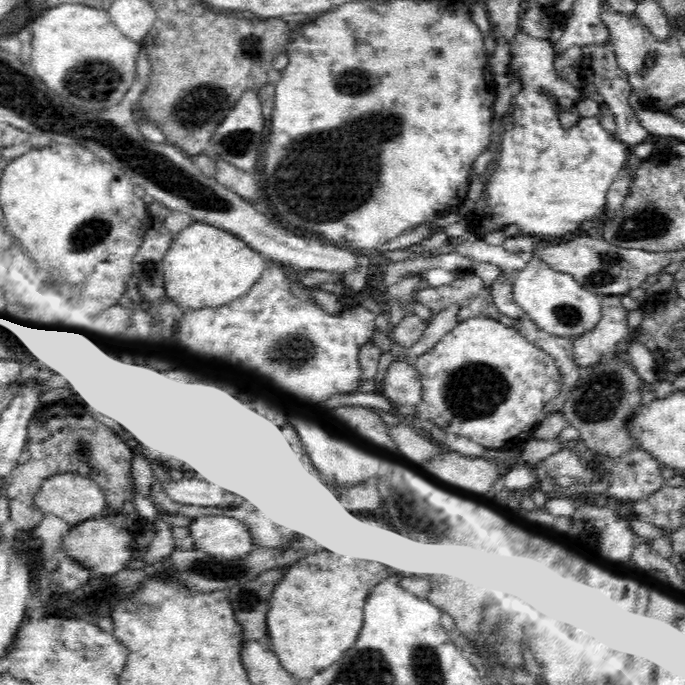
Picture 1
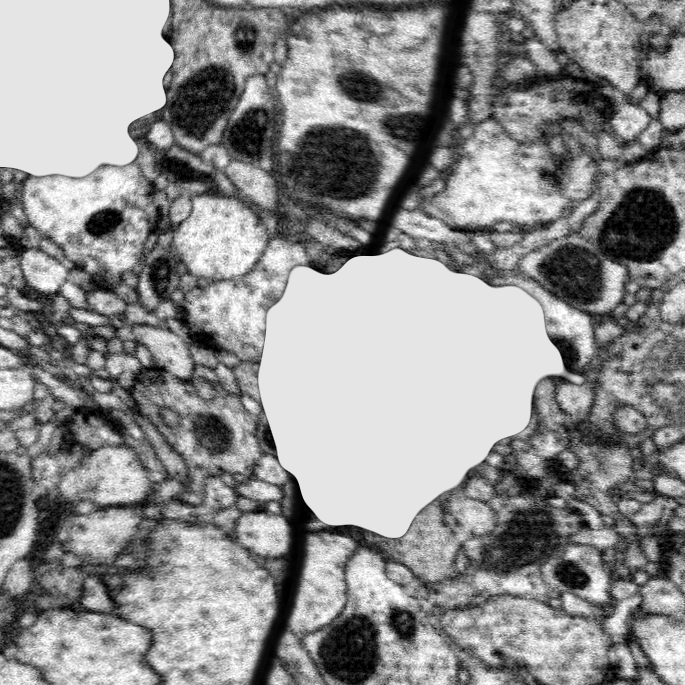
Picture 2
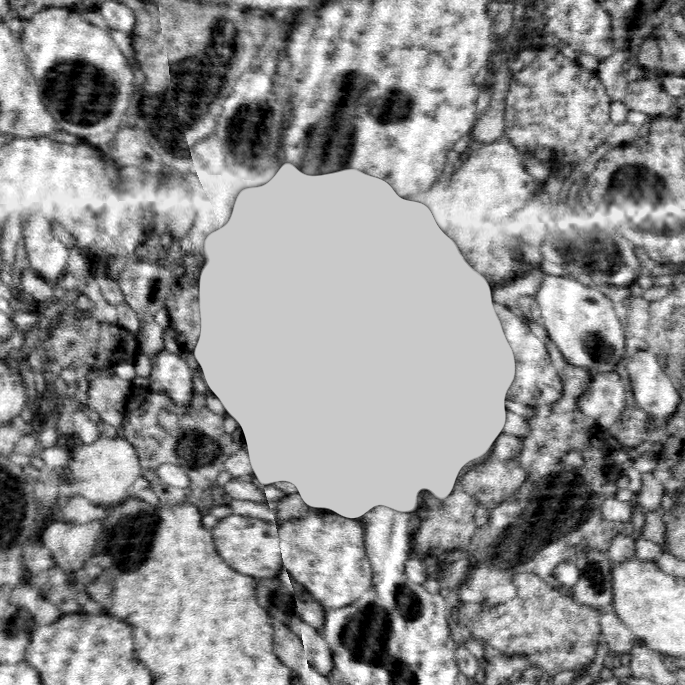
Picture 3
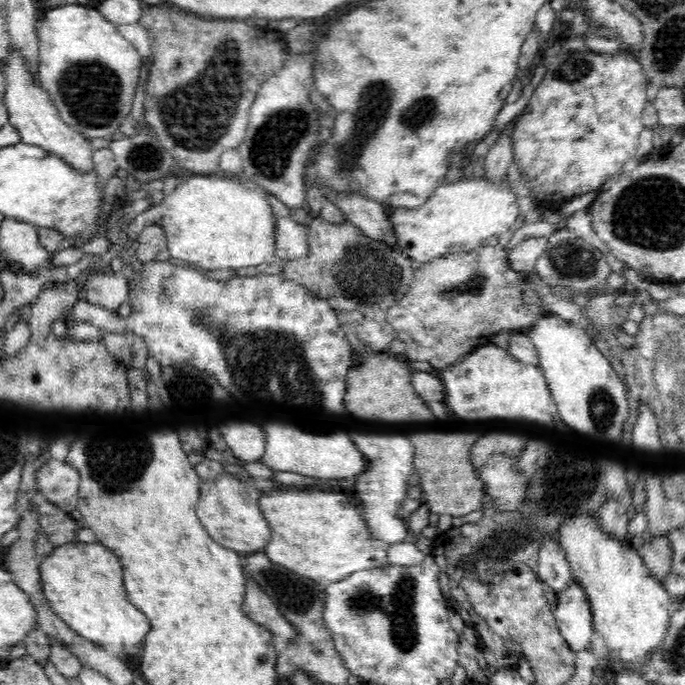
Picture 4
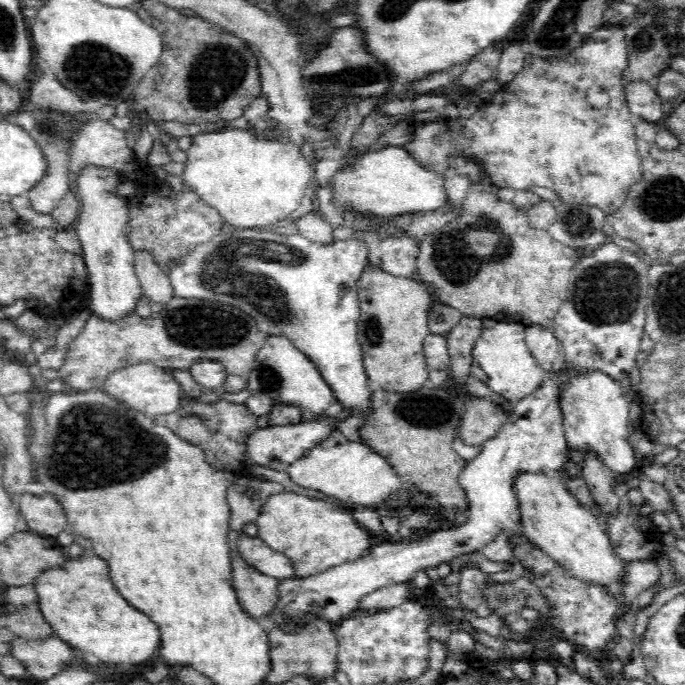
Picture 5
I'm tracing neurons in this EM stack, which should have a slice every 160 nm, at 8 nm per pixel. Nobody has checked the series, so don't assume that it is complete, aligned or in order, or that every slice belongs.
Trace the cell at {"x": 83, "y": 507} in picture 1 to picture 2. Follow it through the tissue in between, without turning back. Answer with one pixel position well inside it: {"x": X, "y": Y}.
{"x": 114, "y": 475}

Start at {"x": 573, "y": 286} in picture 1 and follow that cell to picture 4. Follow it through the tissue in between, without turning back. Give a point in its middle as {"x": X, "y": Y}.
{"x": 584, "y": 386}

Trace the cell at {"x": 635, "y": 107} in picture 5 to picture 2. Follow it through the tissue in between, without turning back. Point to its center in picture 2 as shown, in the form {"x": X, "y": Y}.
{"x": 677, "y": 110}

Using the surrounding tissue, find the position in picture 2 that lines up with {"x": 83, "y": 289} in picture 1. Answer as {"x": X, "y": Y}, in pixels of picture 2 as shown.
{"x": 103, "y": 282}

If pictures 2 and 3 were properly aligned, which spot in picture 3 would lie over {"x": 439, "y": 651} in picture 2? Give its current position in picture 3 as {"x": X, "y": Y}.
{"x": 456, "y": 651}

